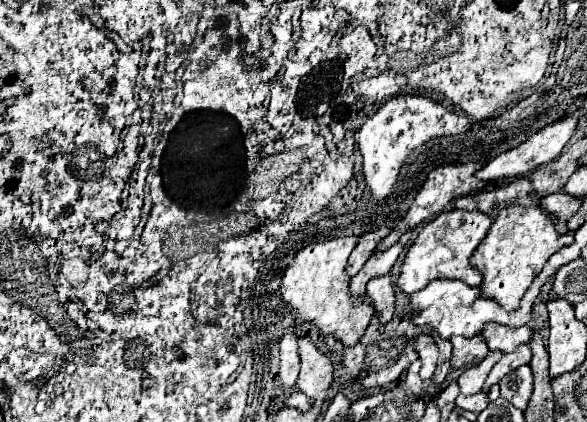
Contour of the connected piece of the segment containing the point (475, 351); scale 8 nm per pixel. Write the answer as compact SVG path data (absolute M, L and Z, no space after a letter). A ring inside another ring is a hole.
M477 335L473 339L453 337L451 343L453 343L453 359L451 359L453 369L463 367L467 363L481 363L489 353L489 349L487 349L481 335Z

